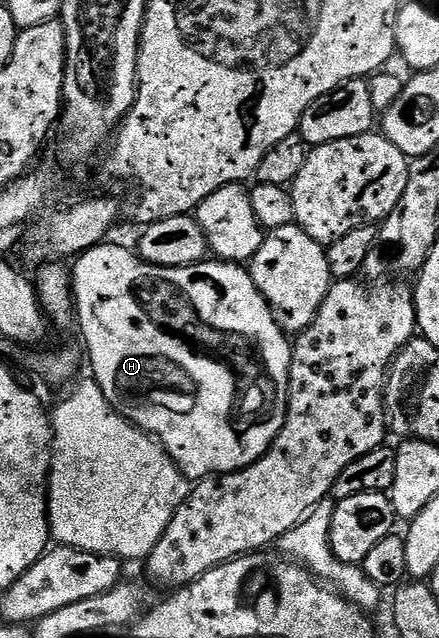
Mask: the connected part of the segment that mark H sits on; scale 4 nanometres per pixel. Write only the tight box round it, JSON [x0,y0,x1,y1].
[70,242,293,482]

